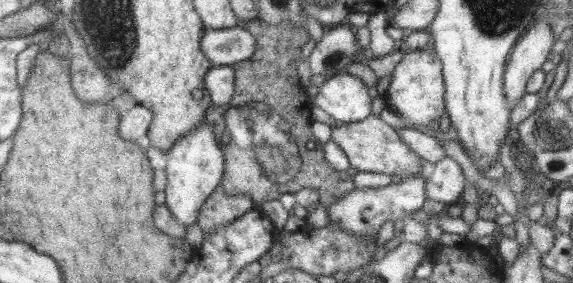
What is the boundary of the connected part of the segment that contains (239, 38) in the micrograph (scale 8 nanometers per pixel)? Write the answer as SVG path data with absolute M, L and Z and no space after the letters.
M240 27L204 29L200 36L200 50L212 66L241 65L255 51L255 39Z

